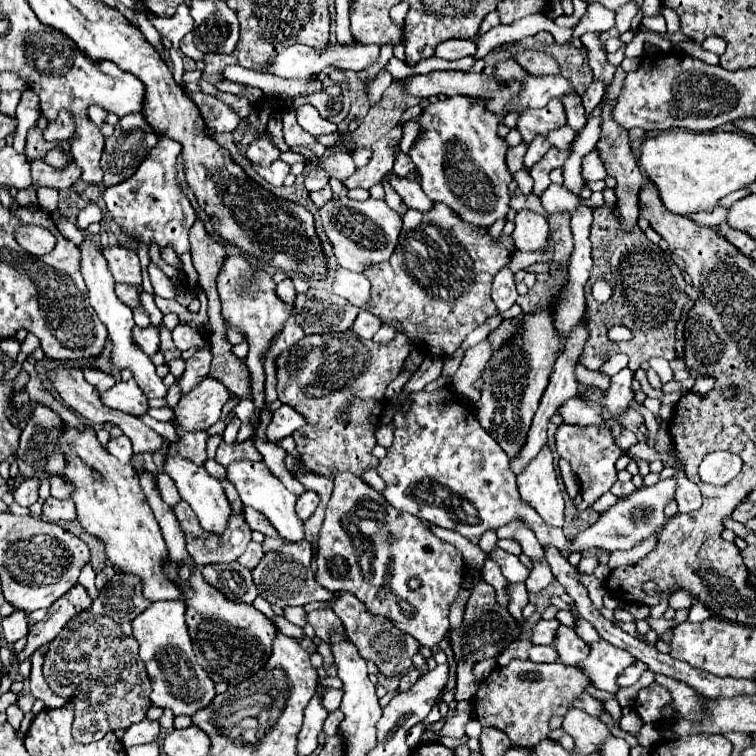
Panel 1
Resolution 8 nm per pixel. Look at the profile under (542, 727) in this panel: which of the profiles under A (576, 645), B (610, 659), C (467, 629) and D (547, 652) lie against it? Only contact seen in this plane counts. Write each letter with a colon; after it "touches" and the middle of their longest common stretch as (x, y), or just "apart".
A: touches (566, 664)
B: touches (585, 673)
C: touches (475, 692)
D: touches (542, 662)

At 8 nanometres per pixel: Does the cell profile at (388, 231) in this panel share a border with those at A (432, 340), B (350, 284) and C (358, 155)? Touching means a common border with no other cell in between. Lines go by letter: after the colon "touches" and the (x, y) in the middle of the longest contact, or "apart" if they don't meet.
A: touches (392, 251)
B: touches (351, 270)
C: apart

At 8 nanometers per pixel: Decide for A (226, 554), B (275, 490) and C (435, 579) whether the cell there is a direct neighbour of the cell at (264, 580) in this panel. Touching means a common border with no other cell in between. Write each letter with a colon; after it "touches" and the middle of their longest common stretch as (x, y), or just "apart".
A: apart
B: touches (295, 542)
C: touches (322, 585)

